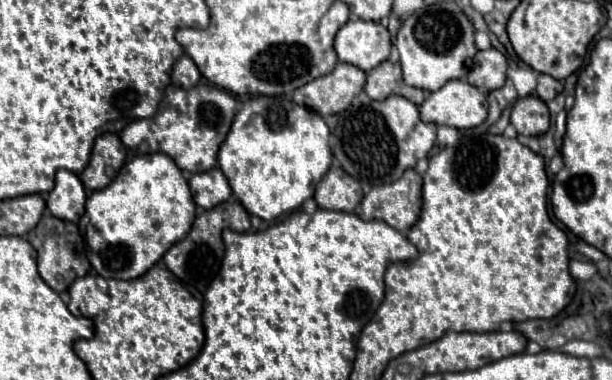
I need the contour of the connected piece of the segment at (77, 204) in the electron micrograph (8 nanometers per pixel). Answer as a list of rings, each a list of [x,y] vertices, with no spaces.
[[[59,169],[55,177],[55,187],[47,195],[47,209],[59,219],[79,221],[79,217],[83,215],[85,199],[87,193],[79,175],[67,169]]]

